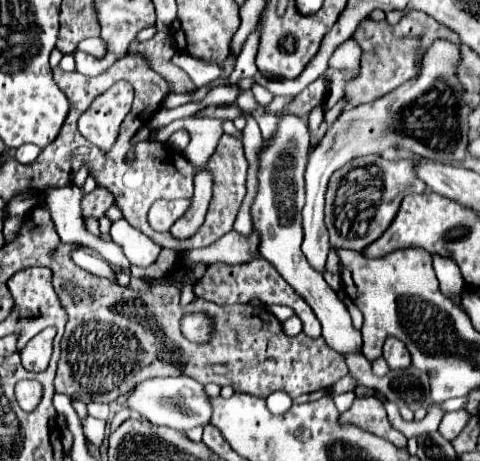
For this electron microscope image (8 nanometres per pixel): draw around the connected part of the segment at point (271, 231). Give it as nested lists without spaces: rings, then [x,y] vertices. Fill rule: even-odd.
[[[281,116],[277,136],[263,142],[259,154],[259,192],[253,202],[253,226],[261,232],[261,246],[259,252],[265,260],[269,260],[279,274],[295,288],[299,296],[307,300],[313,308],[315,316],[323,326],[323,338],[339,354],[359,354],[361,352],[361,332],[353,328],[349,312],[345,304],[337,298],[335,290],[323,280],[323,276],[311,268],[307,258],[303,258],[301,244],[303,244],[303,228],[301,228],[301,210],[305,202],[305,182],[303,172],[307,166],[307,154],[311,146],[311,136],[307,130],[307,116],[301,120],[297,116]]]

